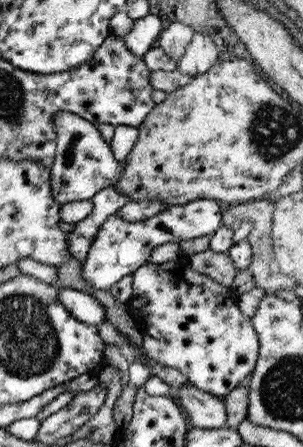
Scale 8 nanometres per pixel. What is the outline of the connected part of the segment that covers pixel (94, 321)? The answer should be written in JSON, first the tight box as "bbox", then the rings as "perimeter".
{"bbox":[58,287,105,326],"perimeter":[[[61,287],[58,288],[58,300],[77,321],[85,325],[95,326],[105,317],[104,307],[86,293]]]}

